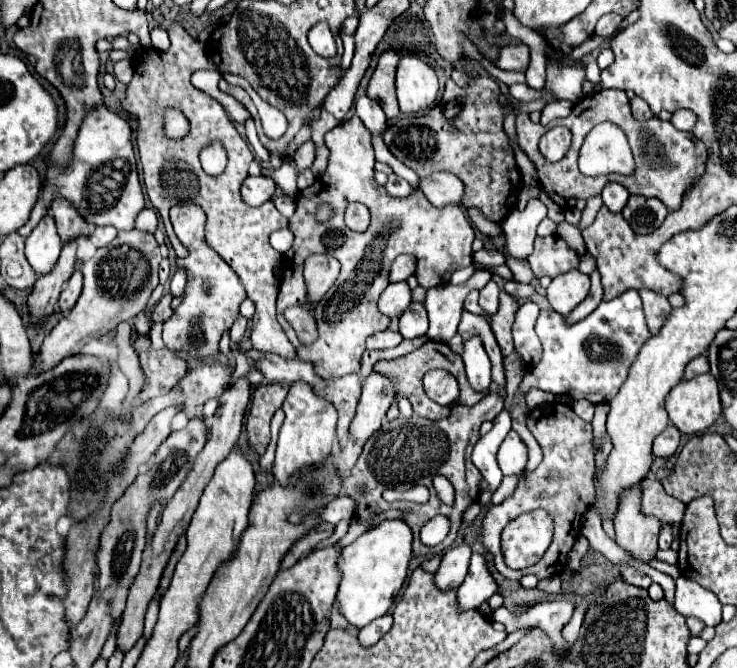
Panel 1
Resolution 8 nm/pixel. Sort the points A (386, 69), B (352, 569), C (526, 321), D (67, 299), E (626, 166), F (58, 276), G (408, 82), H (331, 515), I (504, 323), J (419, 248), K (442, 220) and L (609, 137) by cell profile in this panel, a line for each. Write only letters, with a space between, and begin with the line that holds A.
A
B
C
D
E L
F
G
H
I
J K

